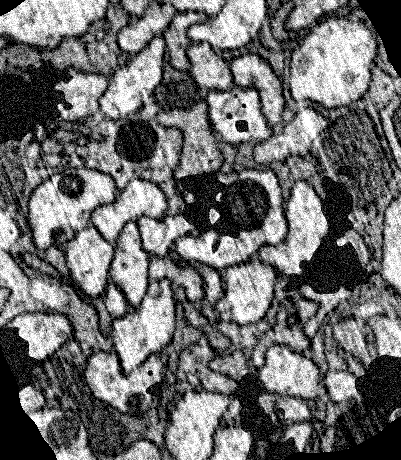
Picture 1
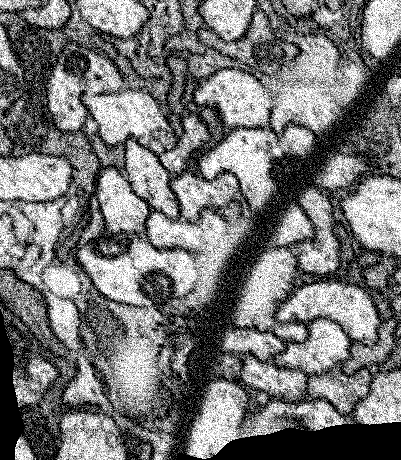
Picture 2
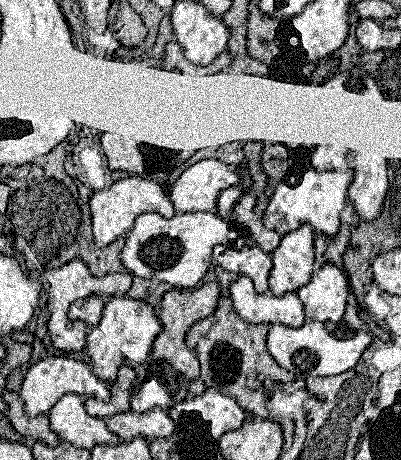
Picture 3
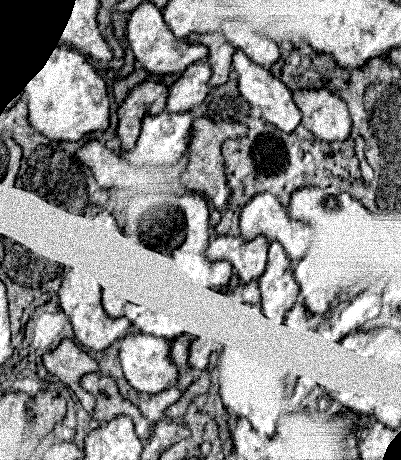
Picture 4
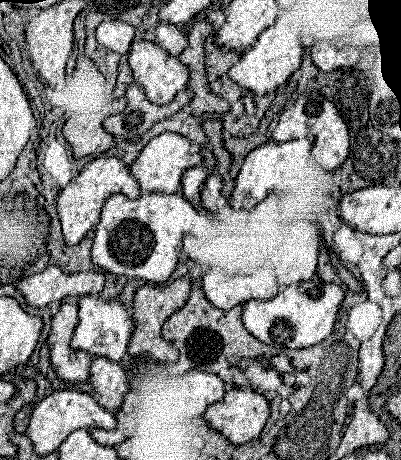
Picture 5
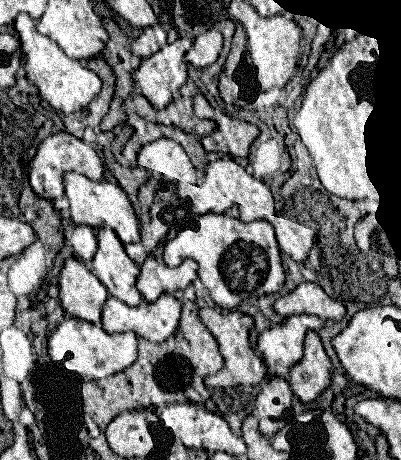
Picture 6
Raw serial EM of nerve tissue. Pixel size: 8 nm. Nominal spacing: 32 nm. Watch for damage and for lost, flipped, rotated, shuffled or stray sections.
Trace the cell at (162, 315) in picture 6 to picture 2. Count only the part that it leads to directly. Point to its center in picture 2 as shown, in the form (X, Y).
(210, 237)

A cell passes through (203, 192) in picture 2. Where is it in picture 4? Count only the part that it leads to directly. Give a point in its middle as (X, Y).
(249, 259)

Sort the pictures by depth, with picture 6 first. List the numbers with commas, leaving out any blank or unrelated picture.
6, 4, 1, 5, 3, 2

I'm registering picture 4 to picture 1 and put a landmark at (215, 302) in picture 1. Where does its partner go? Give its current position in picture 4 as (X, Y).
(178, 370)

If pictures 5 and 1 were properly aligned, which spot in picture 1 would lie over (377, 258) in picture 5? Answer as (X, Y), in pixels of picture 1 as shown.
(14, 291)

